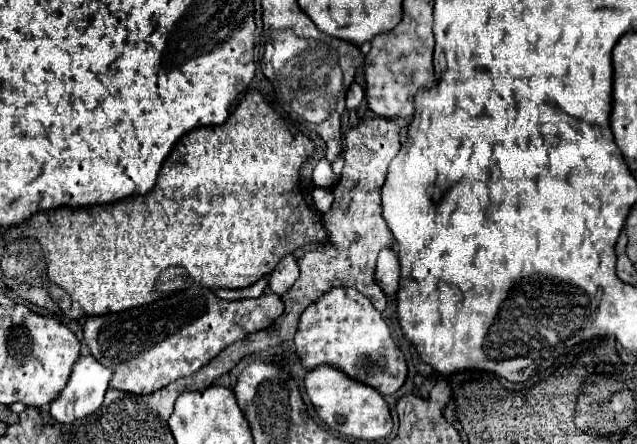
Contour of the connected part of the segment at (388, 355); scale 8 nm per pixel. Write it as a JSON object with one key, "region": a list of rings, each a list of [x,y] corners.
{"region":[[[347,287],[331,289],[303,311],[295,335],[295,353],[307,371],[319,365],[333,365],[353,381],[365,383],[381,395],[395,393],[407,377],[405,357],[391,339],[383,315],[363,293]]]}

